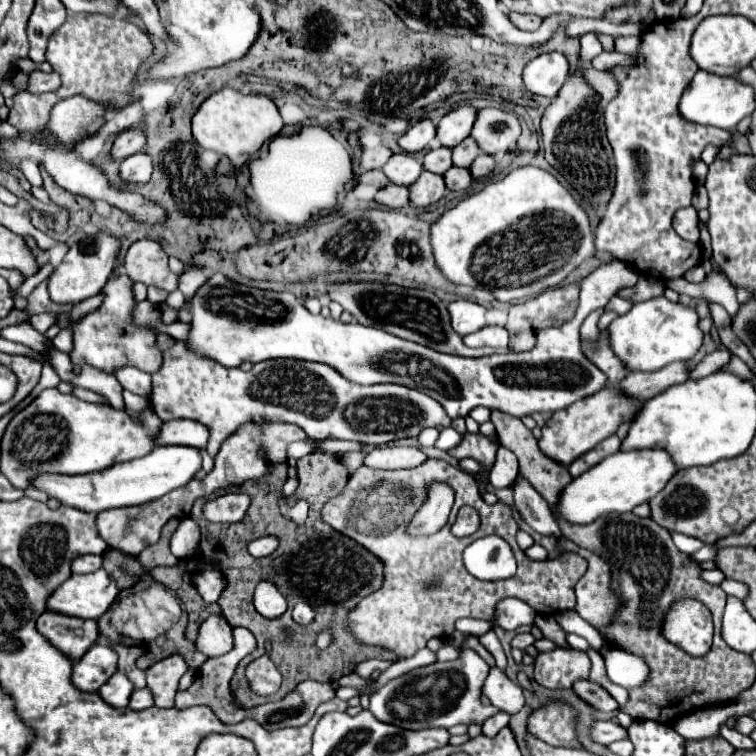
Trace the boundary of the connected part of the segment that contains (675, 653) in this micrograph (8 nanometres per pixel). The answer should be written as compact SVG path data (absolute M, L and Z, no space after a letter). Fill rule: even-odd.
M633 513L599 517L599 521L593 521L593 525L567 525L567 521L561 521L561 517L557 517L557 523L563 537L609 561L613 577L611 591L623 601L615 611L611 627L601 627L599 631L611 647L641 655L649 667L649 677L643 687L629 689L629 699L619 707L619 711L637 721L669 725L697 709L729 703L755 683L755 665L751 657L733 651L721 639L721 617L727 595L719 585L709 585L699 579L699 563L673 545L667 529L651 521L651 517L641 519ZM681 599L701 601L711 611L715 625L711 651L703 657L687 657L687 667L681 667L681 649L671 645L661 633L667 611L671 609L673 601Z

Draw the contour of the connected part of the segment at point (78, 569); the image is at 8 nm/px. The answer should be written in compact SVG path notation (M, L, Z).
M81 555L73 561L71 569L73 569L73 573L91 573L91 571L99 569L101 563L103 563L101 555Z

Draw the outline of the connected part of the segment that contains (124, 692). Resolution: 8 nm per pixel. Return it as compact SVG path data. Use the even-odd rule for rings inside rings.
M115 673L101 689L99 695L113 707L127 707L129 705L129 697L133 693L133 685L127 679L125 673Z

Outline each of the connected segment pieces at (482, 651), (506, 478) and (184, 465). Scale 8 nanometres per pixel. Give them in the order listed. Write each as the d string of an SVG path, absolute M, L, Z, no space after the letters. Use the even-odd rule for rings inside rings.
M469 635L461 645L462 648L471 648L476 651L490 667L495 666L495 660L493 656L481 645L478 637Z
M499 447L497 461L489 473L491 485L493 487L507 487L509 483L513 483L517 479L517 473L519 473L519 465L517 465L515 453L511 453L505 447Z
M167 445L167 447L155 447L145 457L119 463L99 473L85 473L85 475L41 473L37 479L33 479L33 485L39 489L45 489L49 497L59 499L63 505L71 505L83 511L105 511L113 507L133 507L133 505L155 501L167 495L169 491L187 485L197 473L197 469L201 469L199 449Z

